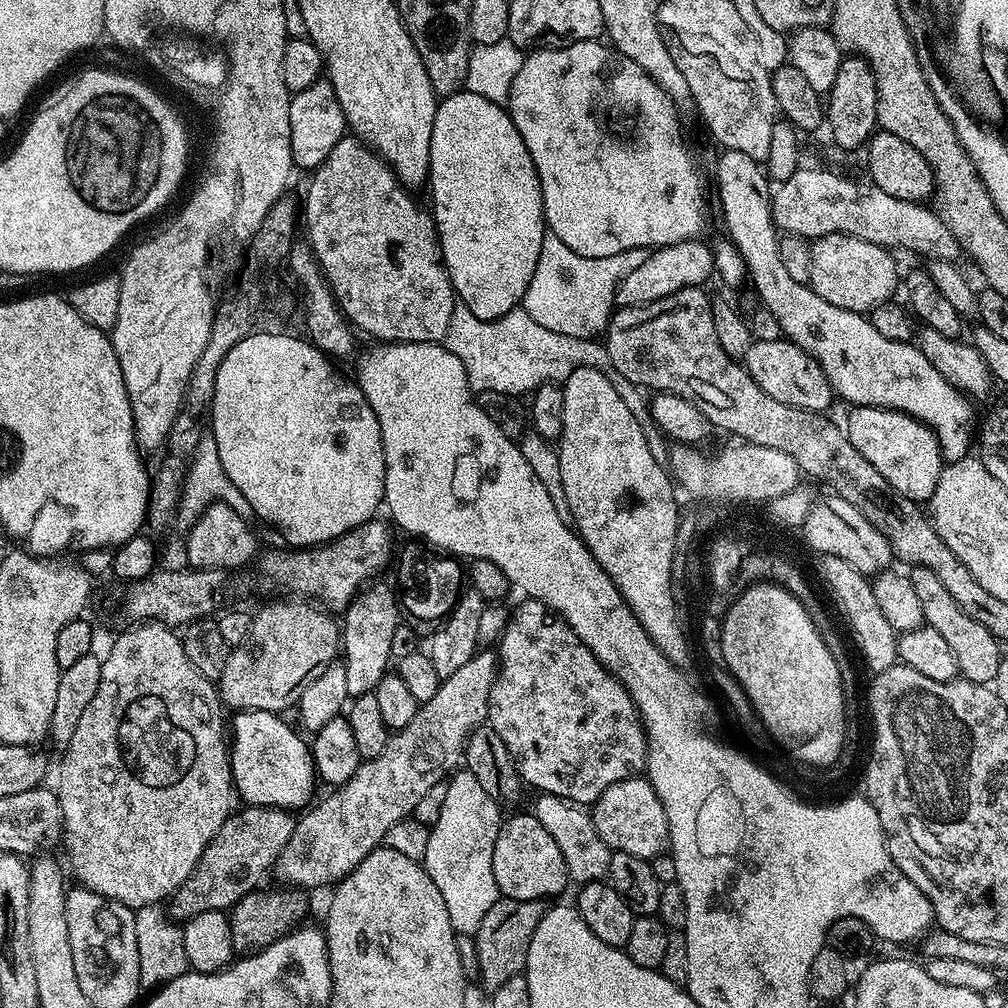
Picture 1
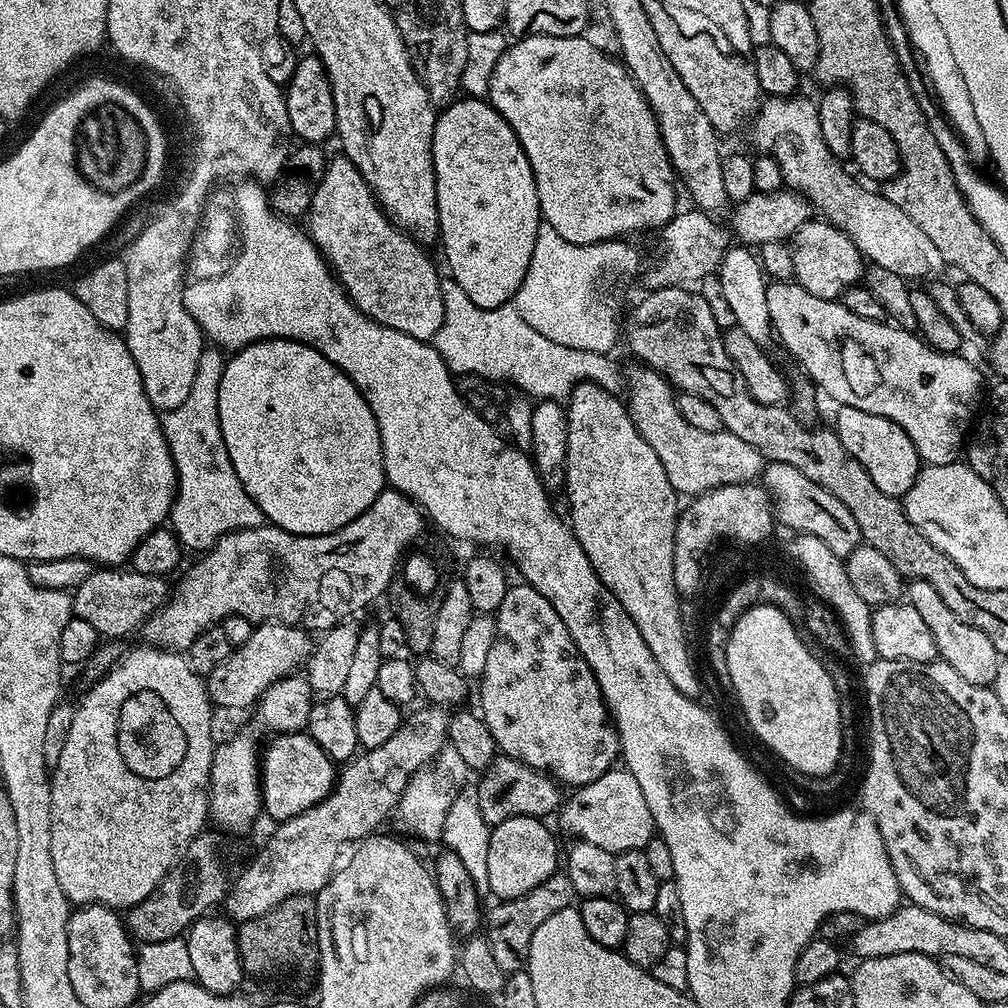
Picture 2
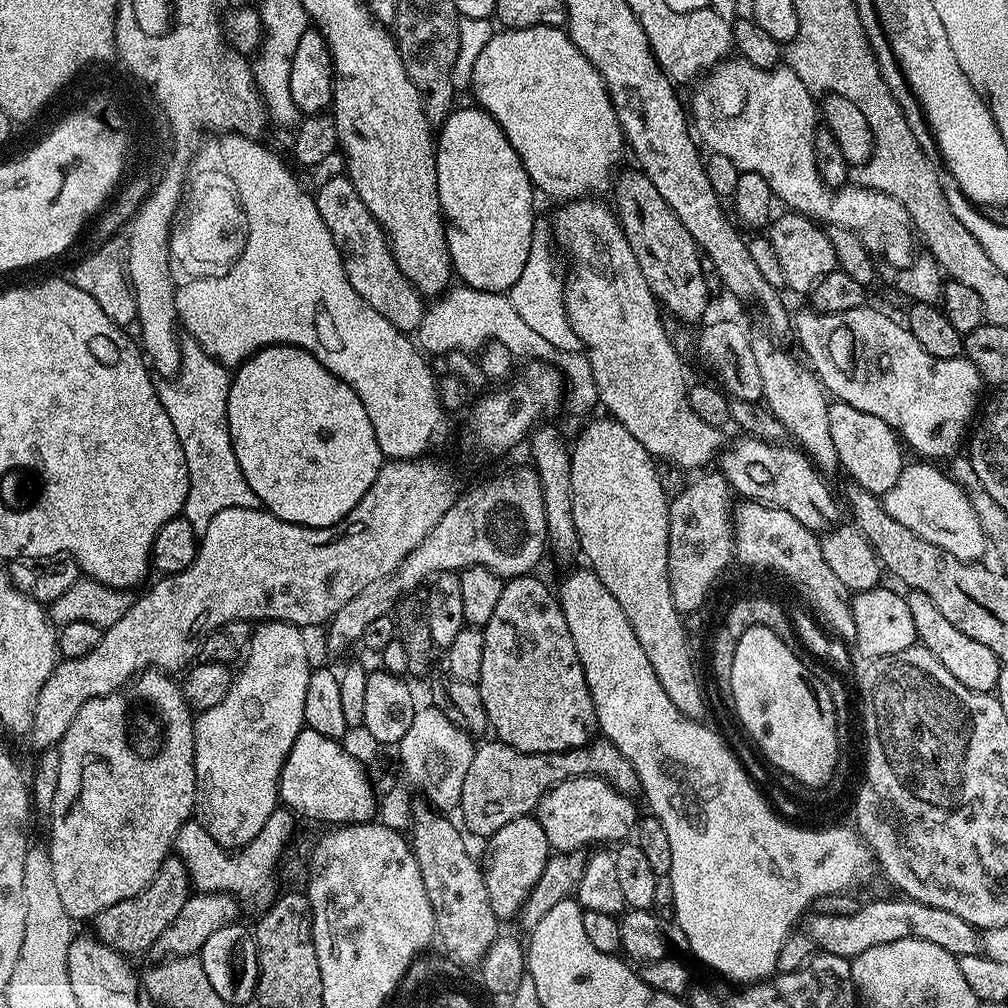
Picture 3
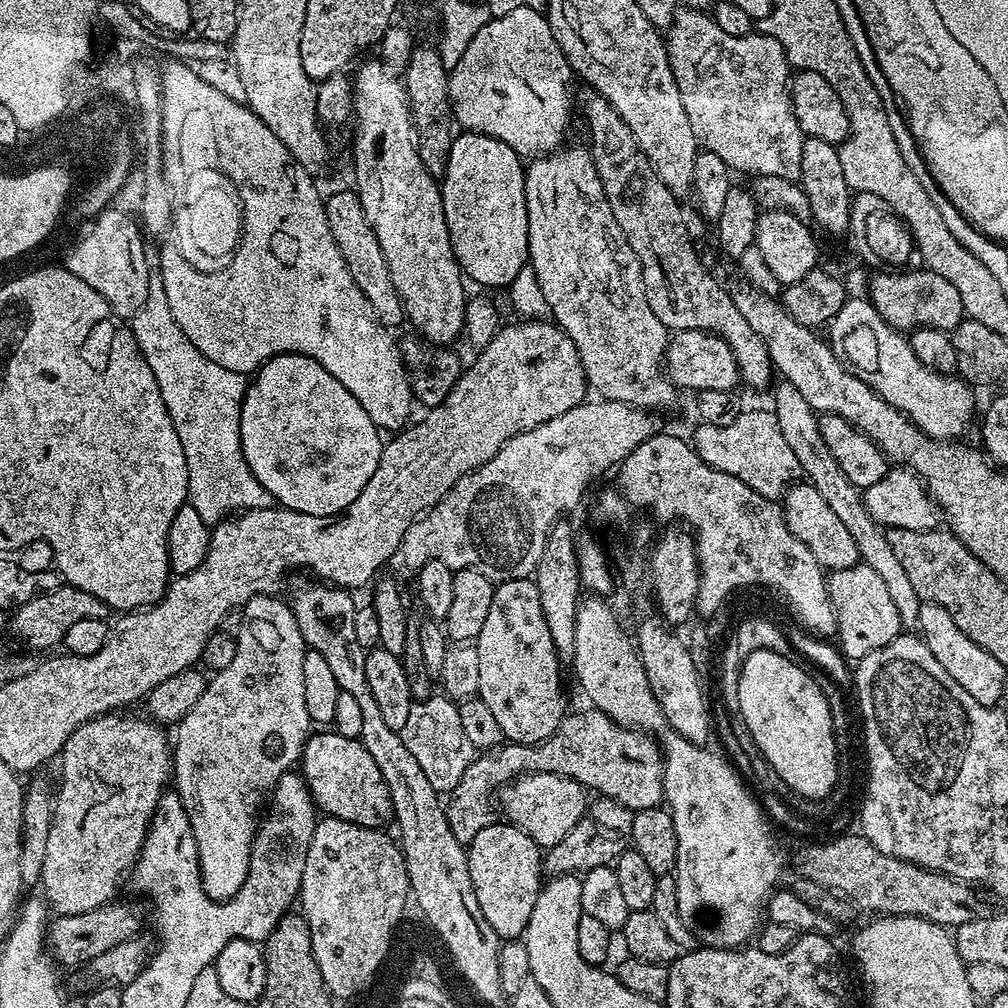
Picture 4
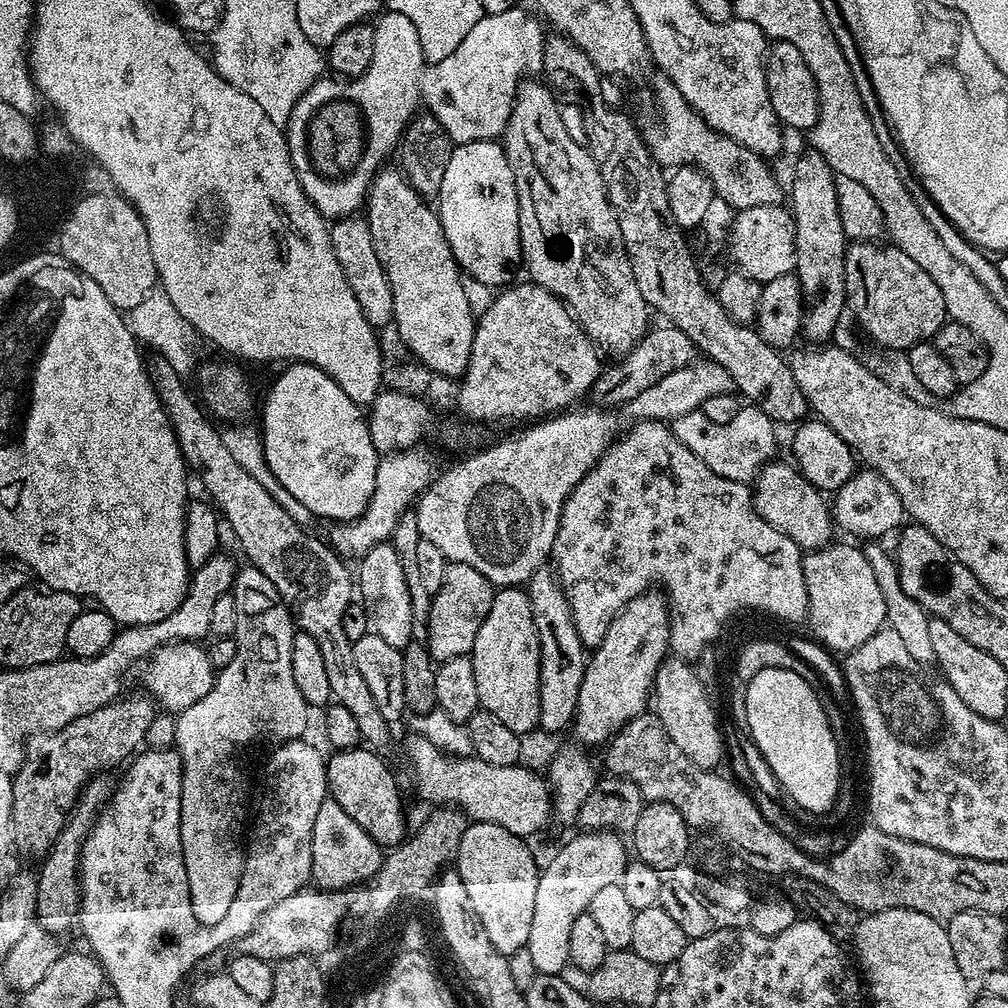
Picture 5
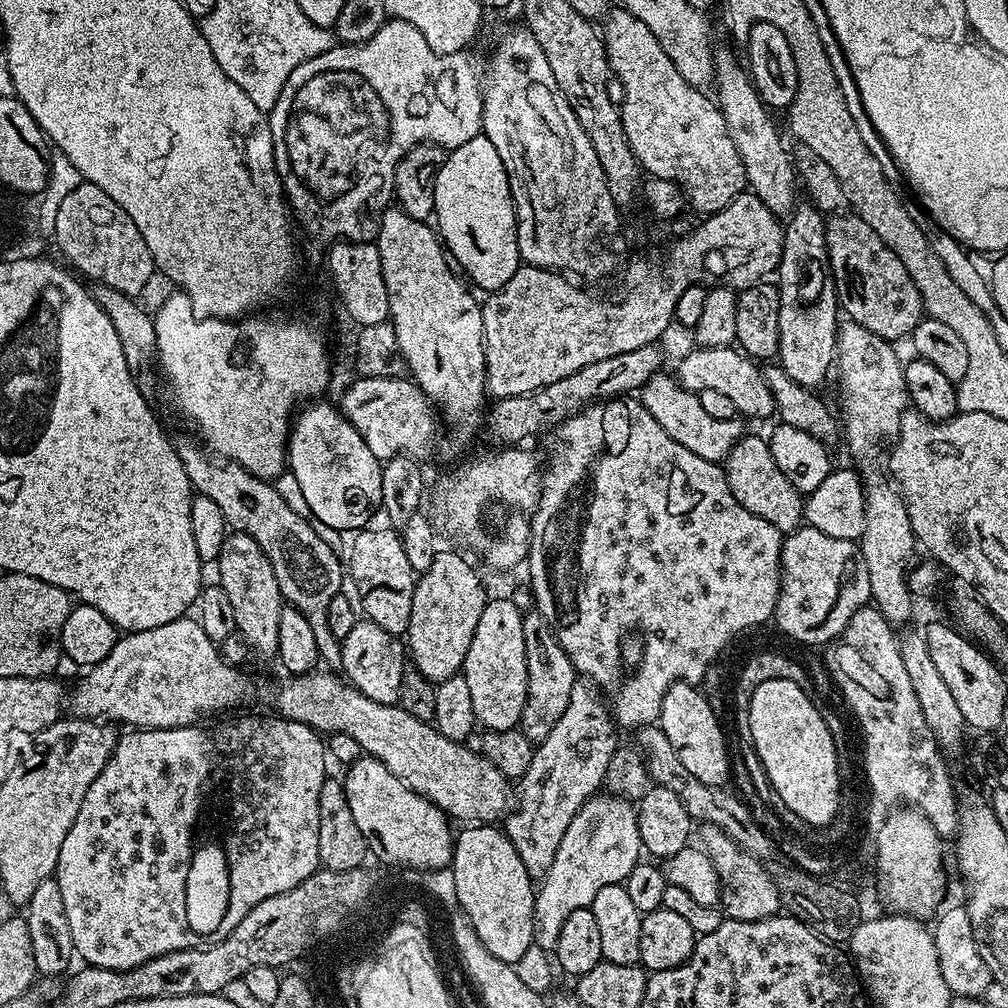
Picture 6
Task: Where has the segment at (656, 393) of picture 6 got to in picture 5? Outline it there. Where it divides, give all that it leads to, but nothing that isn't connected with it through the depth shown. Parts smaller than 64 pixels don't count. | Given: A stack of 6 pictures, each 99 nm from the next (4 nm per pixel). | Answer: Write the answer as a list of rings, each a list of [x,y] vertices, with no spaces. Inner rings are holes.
[[[755,406],[740,407],[735,418],[725,424],[710,422],[703,410],[697,410],[671,421],[670,427],[678,442],[682,442],[682,446],[686,446],[690,454],[706,462],[706,466],[710,466],[716,476],[746,485],[751,485],[760,475],[761,468],[777,455],[777,425],[761,408]]]

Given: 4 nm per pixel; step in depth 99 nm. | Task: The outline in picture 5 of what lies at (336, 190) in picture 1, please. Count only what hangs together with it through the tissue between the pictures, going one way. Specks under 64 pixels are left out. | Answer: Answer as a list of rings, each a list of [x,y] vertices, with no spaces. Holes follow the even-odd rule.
[[[353,214],[341,216],[331,225],[334,258],[338,258],[338,266],[342,266],[342,274],[346,274],[346,282],[350,282],[350,290],[354,290],[354,298],[358,298],[358,306],[362,306],[362,314],[366,322],[377,330],[389,327],[393,323],[394,294],[390,294],[390,282],[386,278],[386,270],[382,262],[378,262],[378,254],[374,250],[374,238],[370,234],[370,226],[363,215]]]

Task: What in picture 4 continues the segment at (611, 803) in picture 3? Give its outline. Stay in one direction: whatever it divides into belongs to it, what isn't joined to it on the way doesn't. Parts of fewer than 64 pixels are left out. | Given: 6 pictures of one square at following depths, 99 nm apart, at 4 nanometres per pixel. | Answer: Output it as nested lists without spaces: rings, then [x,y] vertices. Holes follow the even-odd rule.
[[[533,772],[516,777],[511,784],[505,784],[498,792],[498,808],[503,819],[521,828],[542,850],[558,846],[584,816],[590,803],[584,785],[553,772]]]

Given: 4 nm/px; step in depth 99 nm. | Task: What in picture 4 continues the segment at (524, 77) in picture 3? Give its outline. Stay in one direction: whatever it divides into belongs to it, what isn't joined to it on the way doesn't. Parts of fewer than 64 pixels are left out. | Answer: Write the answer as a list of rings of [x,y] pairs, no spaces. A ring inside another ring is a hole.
[[[519,8],[505,16],[492,17],[474,34],[474,42],[466,46],[466,54],[462,54],[458,66],[450,70],[448,96],[452,99],[455,123],[459,127],[461,124],[461,129],[506,142],[521,158],[539,158],[565,143],[564,123],[572,108],[572,96],[568,93],[572,80],[572,67],[550,30],[547,15],[538,8]]]

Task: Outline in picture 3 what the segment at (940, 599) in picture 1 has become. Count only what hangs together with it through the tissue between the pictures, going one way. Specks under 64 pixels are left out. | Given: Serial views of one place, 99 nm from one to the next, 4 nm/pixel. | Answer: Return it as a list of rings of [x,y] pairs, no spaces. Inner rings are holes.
[[[909,591],[906,599],[910,606],[910,614],[914,618],[916,638],[922,647],[937,656],[942,666],[946,666],[946,670],[950,670],[950,674],[954,674],[954,678],[962,682],[962,686],[970,686],[970,690],[975,692],[992,692],[1002,667],[994,650],[989,650],[986,646],[982,646],[982,642],[974,642],[974,638],[962,634],[962,630],[958,630],[958,626],[953,626],[946,619],[942,610],[934,606],[933,600],[927,594]]]

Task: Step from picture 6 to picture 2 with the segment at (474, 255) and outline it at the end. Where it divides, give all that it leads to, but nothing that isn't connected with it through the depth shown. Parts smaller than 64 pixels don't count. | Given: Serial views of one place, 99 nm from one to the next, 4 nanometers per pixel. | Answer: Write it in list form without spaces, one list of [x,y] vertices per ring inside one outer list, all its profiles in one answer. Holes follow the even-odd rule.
[[[457,98],[437,115],[434,138],[432,139],[432,161],[436,175],[436,205],[438,206],[438,222],[440,223],[438,244],[444,247],[444,256],[448,259],[449,270],[452,271],[449,272],[451,279],[456,280],[458,286],[462,286],[466,295],[476,306],[494,308],[509,303],[519,287],[522,286],[523,278],[526,277],[527,267],[530,266],[531,256],[534,254],[535,239],[538,238],[538,228],[542,221],[536,179],[514,130],[508,125],[506,118],[502,118],[499,110],[493,108],[487,99]]]

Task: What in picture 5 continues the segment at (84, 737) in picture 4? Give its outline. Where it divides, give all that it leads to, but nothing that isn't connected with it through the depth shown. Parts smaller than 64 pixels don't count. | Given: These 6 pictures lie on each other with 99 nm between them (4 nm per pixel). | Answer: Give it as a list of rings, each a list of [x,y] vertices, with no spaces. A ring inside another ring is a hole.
[[[93,778],[80,793],[71,816],[58,838],[52,843],[52,849],[43,857],[44,865],[38,868],[36,881],[38,882],[38,910],[36,918],[38,923],[53,934],[64,934],[68,927],[73,927],[74,917],[80,907],[80,848],[88,831],[98,819],[98,813],[109,803],[114,791],[113,781],[102,780],[106,778]]]

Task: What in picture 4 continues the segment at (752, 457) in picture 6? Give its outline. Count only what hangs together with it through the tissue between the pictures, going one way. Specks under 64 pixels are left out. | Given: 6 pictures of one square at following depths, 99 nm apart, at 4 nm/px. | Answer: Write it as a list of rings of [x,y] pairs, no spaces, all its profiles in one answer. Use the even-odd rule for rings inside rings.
[[[796,482],[789,485],[782,498],[782,511],[790,534],[797,536],[807,546],[821,568],[833,573],[861,563],[853,536],[846,531],[846,525],[834,515],[834,510],[830,509],[823,501],[822,494],[811,484]]]

